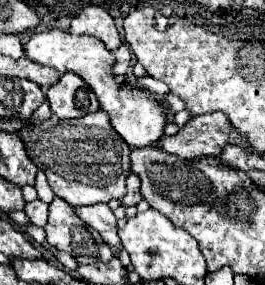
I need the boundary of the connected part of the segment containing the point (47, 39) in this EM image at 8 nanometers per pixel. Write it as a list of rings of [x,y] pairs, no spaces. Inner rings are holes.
[[[53,28],[31,34],[29,40],[23,42],[23,50],[29,60],[35,60],[43,66],[51,66],[61,74],[73,70],[75,74],[83,76],[83,80],[87,80],[91,90],[97,94],[101,110],[109,114],[113,128],[131,148],[151,146],[163,136],[163,128],[167,124],[165,108],[155,98],[151,98],[145,90],[129,88],[115,82],[113,74],[109,72],[109,68],[115,64],[115,58],[105,48],[105,44],[101,44],[101,40],[97,40],[95,36],[73,36],[69,32]]]

